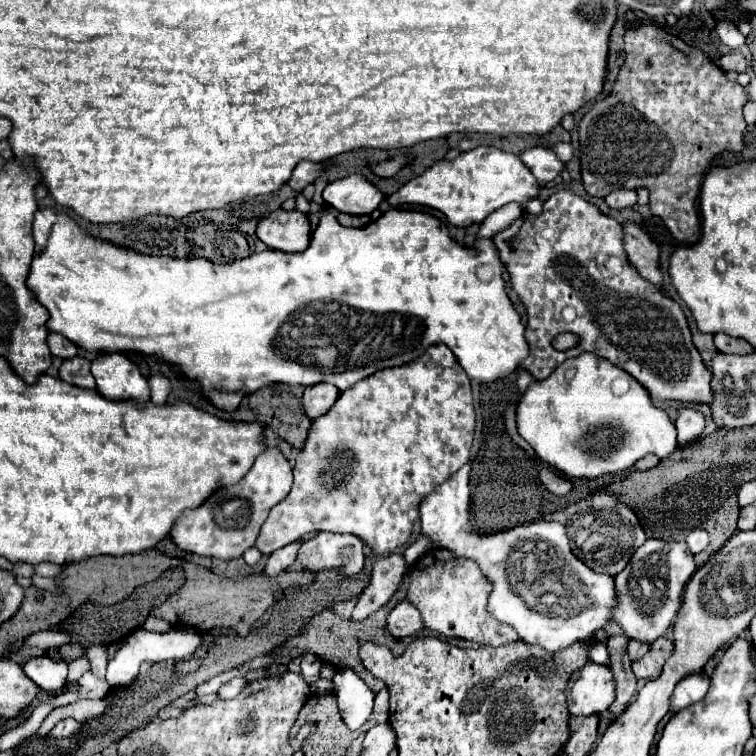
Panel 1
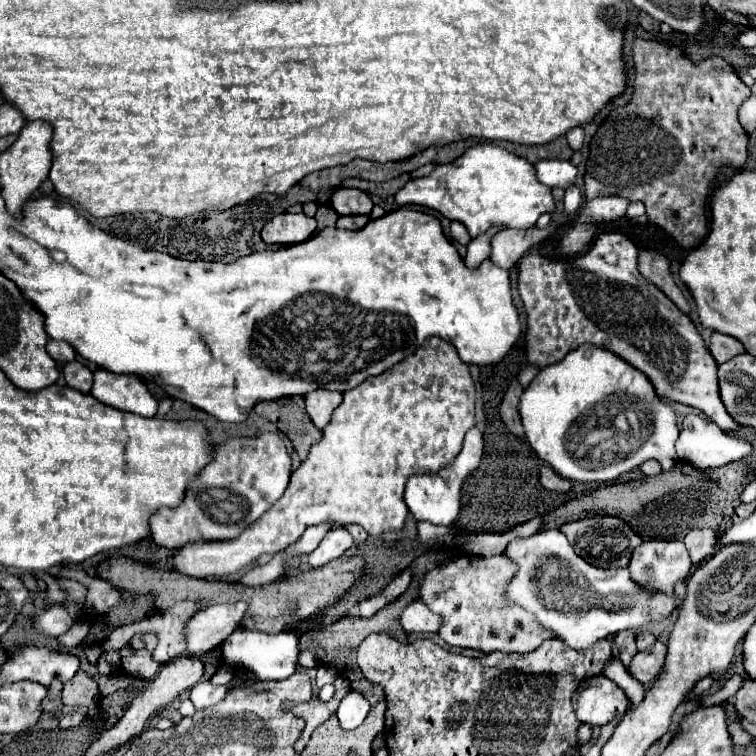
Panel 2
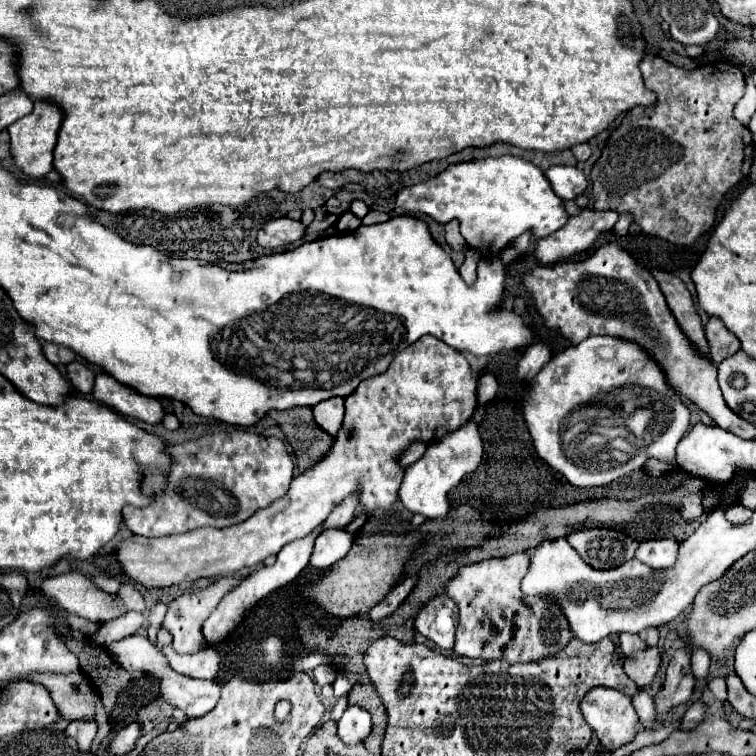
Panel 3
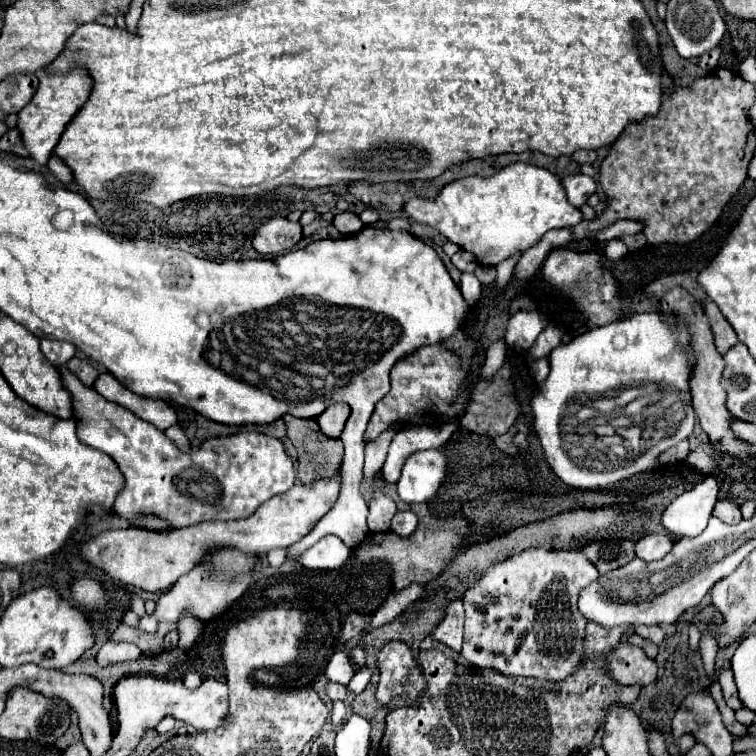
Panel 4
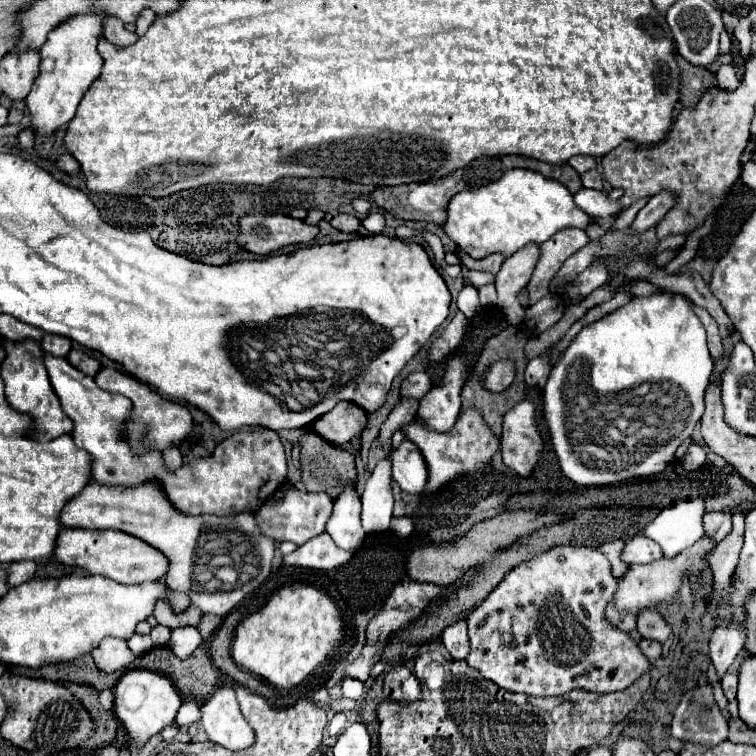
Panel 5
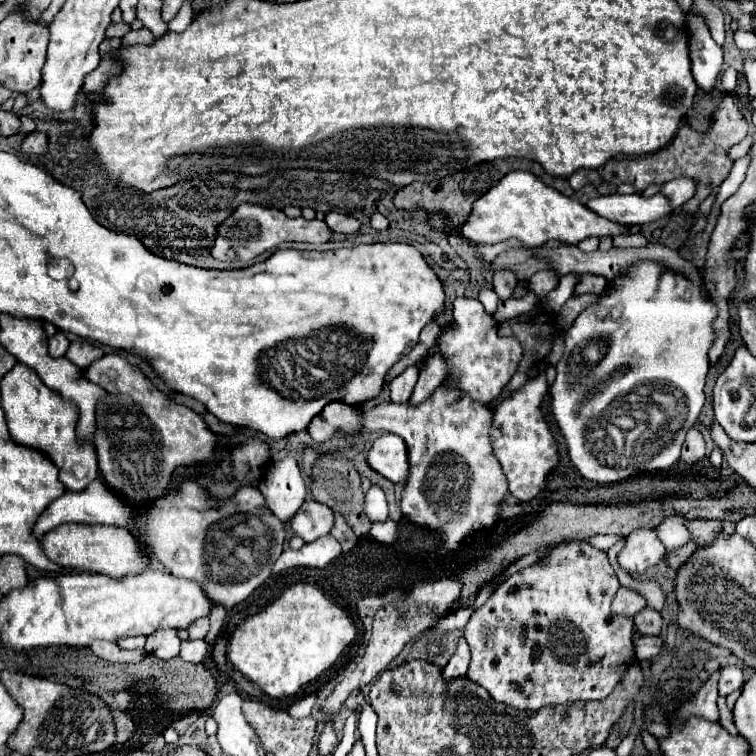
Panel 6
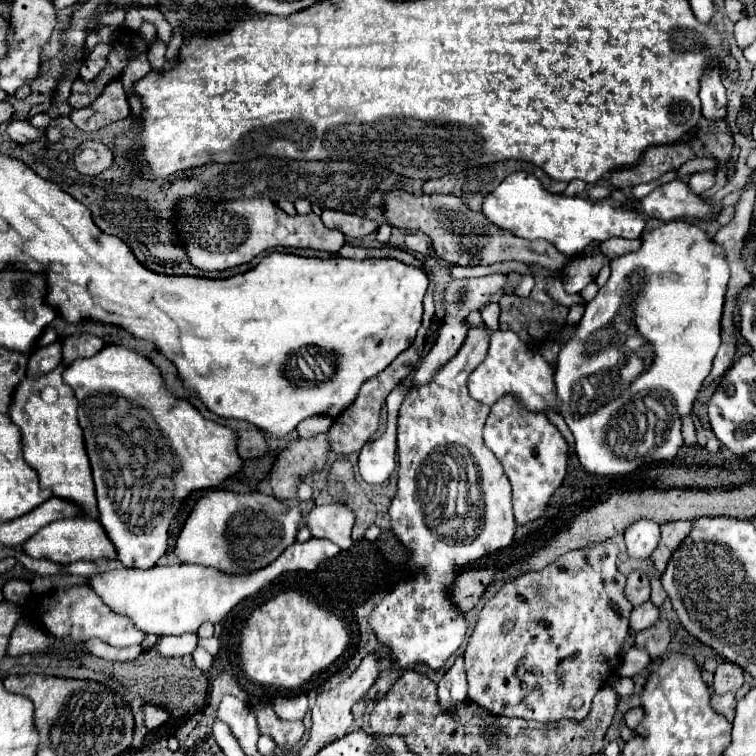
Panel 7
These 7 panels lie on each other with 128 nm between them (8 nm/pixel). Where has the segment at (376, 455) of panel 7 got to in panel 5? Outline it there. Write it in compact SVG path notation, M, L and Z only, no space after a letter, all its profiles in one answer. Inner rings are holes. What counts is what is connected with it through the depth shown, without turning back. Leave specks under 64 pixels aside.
M404 440L400 448L392 454L392 478L398 482L402 492L424 492L428 482L428 466L414 442Z

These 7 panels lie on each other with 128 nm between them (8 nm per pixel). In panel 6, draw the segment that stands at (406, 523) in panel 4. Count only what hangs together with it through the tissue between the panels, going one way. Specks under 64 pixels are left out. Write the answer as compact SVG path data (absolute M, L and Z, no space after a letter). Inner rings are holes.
M386 520L382 524L374 524L370 534L378 540L378 542L384 542L384 544L392 544L396 538L398 538L398 524L394 520Z

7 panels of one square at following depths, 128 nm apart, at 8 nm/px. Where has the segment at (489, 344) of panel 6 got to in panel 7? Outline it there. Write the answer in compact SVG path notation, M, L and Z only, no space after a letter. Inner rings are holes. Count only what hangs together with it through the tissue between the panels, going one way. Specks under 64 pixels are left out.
M474 310L472 314L468 314L466 328L486 328L488 338L490 338L490 348L488 348L486 358L482 360L482 364L474 368L474 372L468 378L468 390L472 398L476 398L478 402L486 406L492 406L504 394L516 394L528 410L544 412L550 406L558 410L558 398L556 398L556 388L554 388L554 368L540 354L536 356L532 350L528 350L516 332L512 330L490 332L490 328L484 324L480 316L480 310Z

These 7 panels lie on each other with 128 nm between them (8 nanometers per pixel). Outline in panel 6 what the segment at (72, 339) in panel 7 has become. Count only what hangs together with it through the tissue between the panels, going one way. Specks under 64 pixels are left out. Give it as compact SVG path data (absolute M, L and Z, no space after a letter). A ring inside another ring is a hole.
M82 340L72 342L70 348L68 348L68 352L66 352L66 358L72 364L76 364L78 368L82 368L82 370L86 370L94 360L98 360L102 356L104 356L104 352L100 348L92 346L90 342L82 342Z

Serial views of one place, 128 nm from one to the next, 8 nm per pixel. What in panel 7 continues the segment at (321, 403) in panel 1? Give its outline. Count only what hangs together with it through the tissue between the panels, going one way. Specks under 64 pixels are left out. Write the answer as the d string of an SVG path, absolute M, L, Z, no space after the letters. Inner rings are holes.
M482 328L470 330L470 332L468 332L468 338L466 338L464 346L458 350L458 354L436 374L436 378L434 378L430 384L420 386L420 388L412 388L412 390L408 392L406 400L402 402L400 410L398 410L398 418L396 418L396 426L398 426L398 492L396 492L396 496L392 498L392 504L390 504L390 510L388 510L388 512L390 512L390 518L392 518L392 530L394 530L396 538L398 538L398 540L410 550L410 554L412 554L412 558L410 558L410 568L418 572L418 578L416 578L414 582L410 582L410 584L398 584L398 586L374 608L374 612L370 614L370 626L372 626L372 630L376 632L376 636L378 636L380 642L390 644L392 656L396 658L398 666L402 666L402 668L406 668L406 666L410 666L410 664L414 664L414 662L424 662L424 664L428 664L430 668L438 670L438 668L442 668L444 662L460 648L460 644L462 644L462 640L464 640L464 634L466 634L466 620L464 620L464 616L452 606L452 602L448 602L448 586L454 582L456 572L458 572L460 566L470 564L470 562L476 562L478 558L482 558L482 556L486 556L486 554L490 554L490 552L496 552L496 550L500 550L500 548L506 548L506 546L510 546L512 540L514 540L514 528L516 528L516 526L514 526L514 512L512 512L512 502L510 502L510 482L508 482L508 478L506 478L506 474L504 474L502 464L498 462L498 458L496 458L496 456L486 448L486 444L482 442L484 422L486 422L486 418L488 418L488 414L490 414L490 408L484 406L484 404L480 404L478 400L474 400L474 398L468 394L468 388L466 388L466 380L468 380L470 372L484 360L486 350L488 350L488 336L484 334L484 330L482 330ZM310 416L308 420L302 420L296 428L300 438L316 436L320 432L328 432L328 428L334 424L334 416Z

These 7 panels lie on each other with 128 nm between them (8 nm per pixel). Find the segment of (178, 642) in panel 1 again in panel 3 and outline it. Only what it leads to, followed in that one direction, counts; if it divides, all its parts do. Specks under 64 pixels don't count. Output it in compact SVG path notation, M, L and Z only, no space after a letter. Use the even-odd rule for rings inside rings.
M310 532L310 536L304 536L304 538L300 538L300 540L294 540L294 542L286 544L286 546L280 550L280 554L278 554L276 564L272 564L272 566L262 566L262 568L254 570L238 588L234 588L232 592L228 592L228 594L222 598L222 602L218 604L218 608L216 608L216 610L208 616L208 620L204 622L202 636L204 636L206 644L208 644L208 646L216 646L218 642L222 642L222 640L224 640L228 634L232 634L234 628L242 622L244 614L246 614L248 610L252 610L262 598L266 598L266 596L268 596L270 592L274 592L274 590L278 590L278 588L290 584L290 582L306 568L306 564L308 564L308 560L310 560L310 554L312 554L314 538L316 538L316 534Z

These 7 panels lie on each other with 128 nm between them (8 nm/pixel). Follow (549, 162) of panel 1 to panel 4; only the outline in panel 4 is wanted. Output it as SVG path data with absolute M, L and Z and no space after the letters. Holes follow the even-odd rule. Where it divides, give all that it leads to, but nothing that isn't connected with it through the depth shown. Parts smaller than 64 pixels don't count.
M568 174L568 176L562 176L562 186L566 190L568 202L572 202L576 208L586 204L586 198L592 192L596 192L594 178L586 176L586 174Z

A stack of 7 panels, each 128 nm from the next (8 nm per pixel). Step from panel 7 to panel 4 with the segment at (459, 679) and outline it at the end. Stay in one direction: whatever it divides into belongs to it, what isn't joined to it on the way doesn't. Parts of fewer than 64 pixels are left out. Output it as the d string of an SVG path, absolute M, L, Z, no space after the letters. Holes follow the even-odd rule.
M452 600L448 604L442 622L432 630L432 638L460 652L462 648L462 626L464 626L464 608L462 600Z

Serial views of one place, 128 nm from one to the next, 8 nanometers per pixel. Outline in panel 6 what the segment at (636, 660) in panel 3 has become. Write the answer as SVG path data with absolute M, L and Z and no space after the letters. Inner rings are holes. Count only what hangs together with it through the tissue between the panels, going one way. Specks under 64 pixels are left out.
M580 542L556 546L542 562L508 576L506 582L474 610L464 628L464 638L472 652L466 676L484 686L494 700L520 710L606 698L636 660L632 644L634 622L630 618L616 616L610 610L610 602L618 588L620 584L606 552Z

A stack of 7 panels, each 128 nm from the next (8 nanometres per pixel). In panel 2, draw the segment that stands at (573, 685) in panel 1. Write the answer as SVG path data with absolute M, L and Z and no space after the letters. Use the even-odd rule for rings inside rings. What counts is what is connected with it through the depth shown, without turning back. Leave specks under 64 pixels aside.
M592 676L574 692L574 710L580 722L604 726L628 708L624 690L606 676Z

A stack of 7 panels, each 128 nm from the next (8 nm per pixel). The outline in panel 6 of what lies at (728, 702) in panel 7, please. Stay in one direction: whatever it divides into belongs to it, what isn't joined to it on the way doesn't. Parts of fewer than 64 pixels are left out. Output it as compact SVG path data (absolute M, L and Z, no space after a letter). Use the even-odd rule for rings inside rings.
M718 698L718 708L720 708L720 726L724 726L732 736L736 736L738 734L738 730L736 730L736 726L734 726L734 720L732 720L732 712L728 710L728 706L726 706L726 698Z

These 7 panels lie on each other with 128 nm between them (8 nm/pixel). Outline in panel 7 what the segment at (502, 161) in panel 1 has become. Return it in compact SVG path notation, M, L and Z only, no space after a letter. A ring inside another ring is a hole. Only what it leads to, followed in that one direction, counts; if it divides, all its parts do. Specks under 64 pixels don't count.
M514 172L502 180L502 184L490 192L482 202L482 214L500 230L512 232L526 240L548 240L562 254L576 256L580 254L592 240L604 242L606 238L640 238L644 230L644 216L626 210L614 208L606 202L590 202L586 198L568 198L562 194L550 194L542 188L542 184L524 172Z

